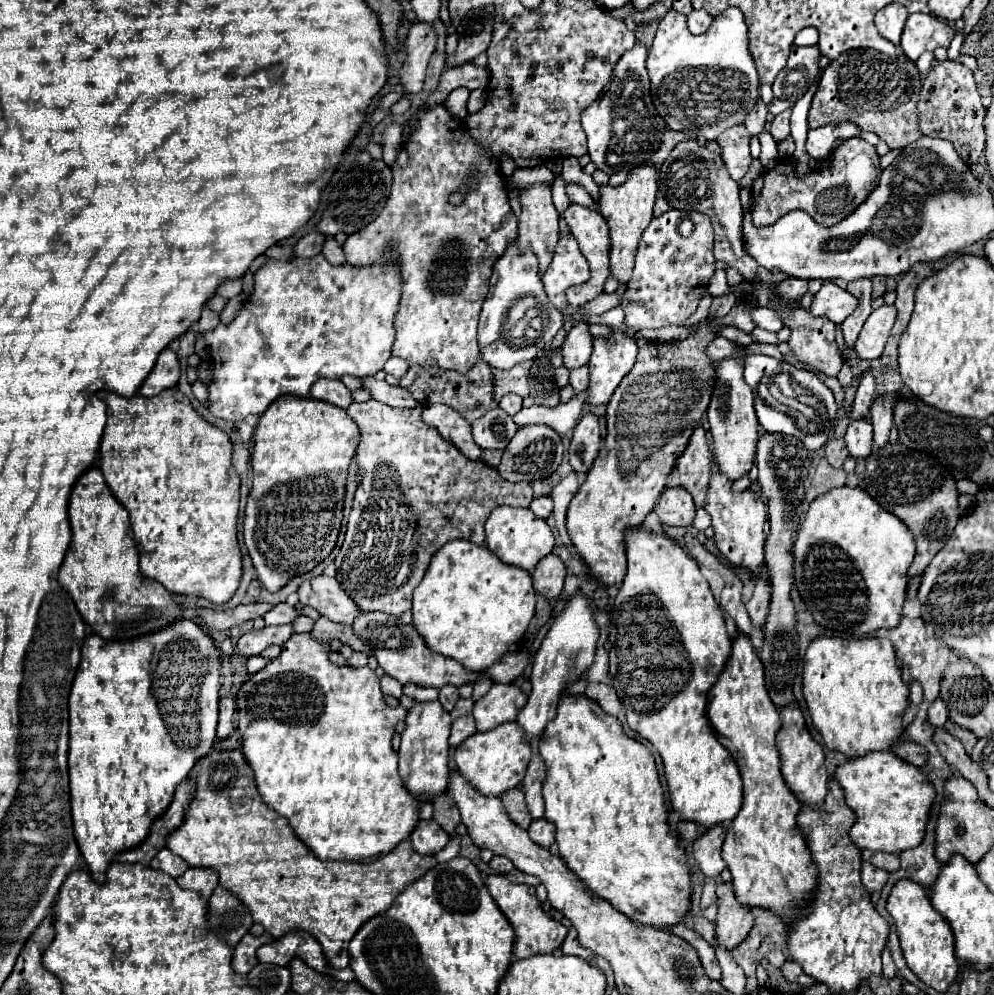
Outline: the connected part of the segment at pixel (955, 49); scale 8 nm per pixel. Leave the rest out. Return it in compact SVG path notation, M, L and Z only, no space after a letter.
M958 32L956 36L954 36L954 40L950 42L950 46L948 46L948 58L950 60L956 60L958 56L960 56L960 48L962 48L962 42L966 40L966 34L962 34L962 32Z

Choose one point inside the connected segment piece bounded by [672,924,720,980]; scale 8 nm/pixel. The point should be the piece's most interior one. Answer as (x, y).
(707, 954)

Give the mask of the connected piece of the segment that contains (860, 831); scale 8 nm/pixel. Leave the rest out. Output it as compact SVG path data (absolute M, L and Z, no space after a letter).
M890 750L870 752L840 764L834 778L844 788L846 804L856 814L856 824L850 828L850 840L858 848L898 854L922 842L936 792L916 766L902 762L902 758Z

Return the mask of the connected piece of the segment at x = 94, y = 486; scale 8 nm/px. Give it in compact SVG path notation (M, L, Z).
M92 466L76 480L70 492L68 518L72 542L60 566L58 582L72 596L94 634L106 640L126 640L158 632L184 616L160 582L140 574L128 512L112 496L98 466Z

